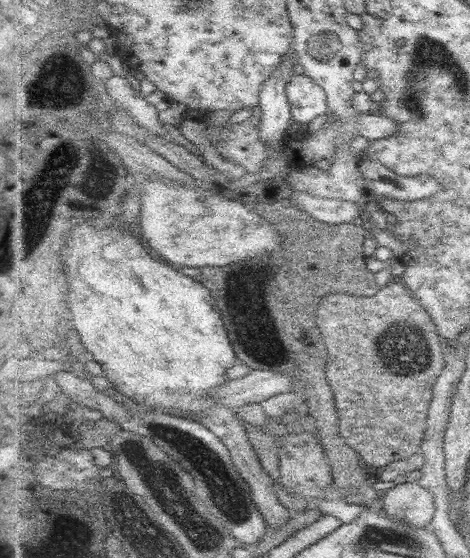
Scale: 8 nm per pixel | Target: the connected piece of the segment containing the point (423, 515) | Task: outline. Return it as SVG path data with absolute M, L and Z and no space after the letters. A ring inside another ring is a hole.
M409 478L384 488L384 507L396 521L405 521L408 525L414 527L432 526L438 509L435 495L419 481Z

